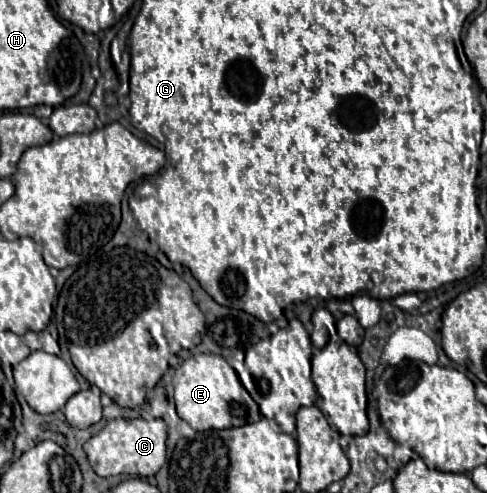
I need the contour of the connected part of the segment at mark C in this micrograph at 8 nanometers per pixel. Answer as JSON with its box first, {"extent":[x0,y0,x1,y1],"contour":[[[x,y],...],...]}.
{"extent":[84,420,166,476],"contour":[[[108,420],[108,424],[84,444],[84,452],[98,476],[134,474],[134,476],[154,476],[166,462],[166,422],[164,420]]]}

